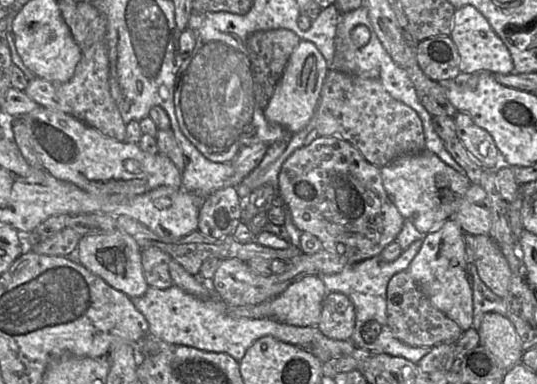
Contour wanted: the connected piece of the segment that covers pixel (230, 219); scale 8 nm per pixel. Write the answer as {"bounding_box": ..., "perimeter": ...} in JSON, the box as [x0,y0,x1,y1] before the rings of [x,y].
{"bounding_box":[197,186,241,238],"perimeter":[[[235,186],[212,192],[202,201],[197,230],[213,238],[232,234],[241,221],[240,200]]]}

